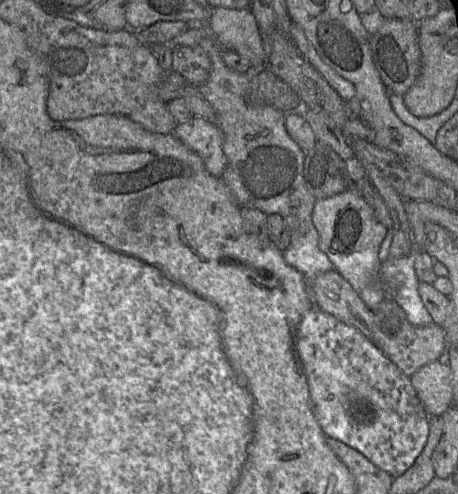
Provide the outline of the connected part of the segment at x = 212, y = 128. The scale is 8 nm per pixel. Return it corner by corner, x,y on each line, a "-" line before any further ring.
198,116
182,124
176,124
173,135
196,152
203,160
208,172
221,177
227,167
223,151
223,133
213,120

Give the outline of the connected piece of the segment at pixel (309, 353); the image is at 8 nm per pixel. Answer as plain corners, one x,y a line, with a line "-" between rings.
317,307
310,309
299,324
297,349
308,381
310,407
326,437
359,451
392,477
407,471
426,445
430,423
410,377
358,329

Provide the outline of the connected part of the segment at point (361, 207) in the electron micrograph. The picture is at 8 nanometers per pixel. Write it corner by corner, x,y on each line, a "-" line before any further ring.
355,190
346,191
315,202
312,222
319,234
319,247
328,256
335,270
348,281
370,309
385,298
380,278
379,249
387,229
374,215
372,208

